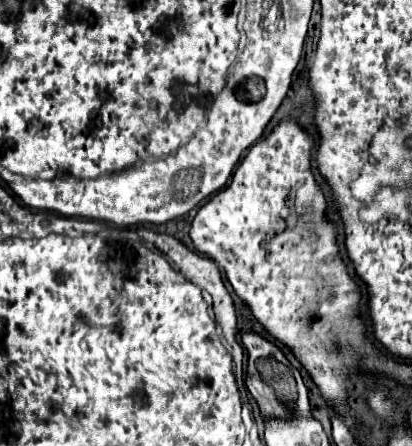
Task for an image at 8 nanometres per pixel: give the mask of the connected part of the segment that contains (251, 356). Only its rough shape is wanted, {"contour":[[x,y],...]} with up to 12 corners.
{"contour":[[242,334],[246,388],[264,414],[312,416],[308,389],[284,352]]}

